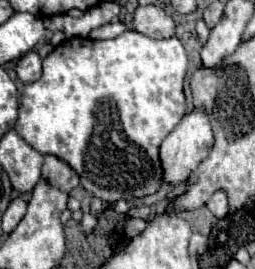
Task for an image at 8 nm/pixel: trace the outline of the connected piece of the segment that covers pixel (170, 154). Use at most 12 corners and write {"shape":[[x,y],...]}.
{"shape":[[205,110],[161,144],[163,184],[179,186],[213,146]]}

